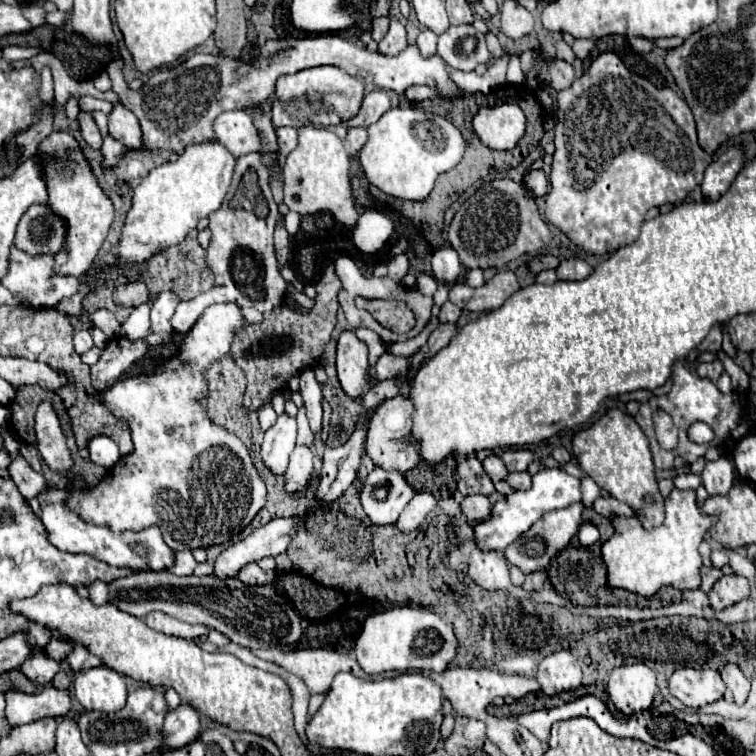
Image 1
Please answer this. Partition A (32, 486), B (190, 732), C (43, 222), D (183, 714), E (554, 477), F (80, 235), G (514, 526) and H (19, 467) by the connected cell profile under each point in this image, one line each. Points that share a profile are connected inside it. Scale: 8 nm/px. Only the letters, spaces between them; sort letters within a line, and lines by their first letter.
A H
B D
C
E G
F

